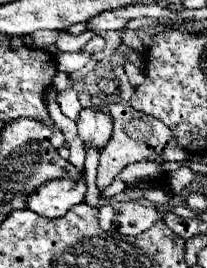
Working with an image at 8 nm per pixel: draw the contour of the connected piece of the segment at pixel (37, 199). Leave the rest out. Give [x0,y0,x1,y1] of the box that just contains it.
[27,178,85,218]

